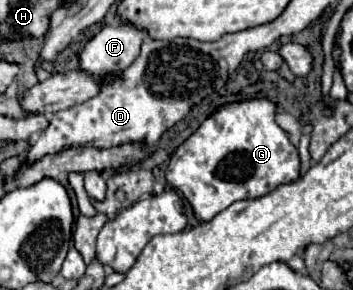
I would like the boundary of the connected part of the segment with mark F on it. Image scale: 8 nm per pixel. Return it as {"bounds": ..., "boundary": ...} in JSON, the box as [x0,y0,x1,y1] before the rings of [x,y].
{"bounds":[79,23,145,79],"boundary":[[[129,23],[105,25],[79,53],[79,69],[95,79],[111,71],[121,71],[137,59],[145,37],[145,31]]]}

